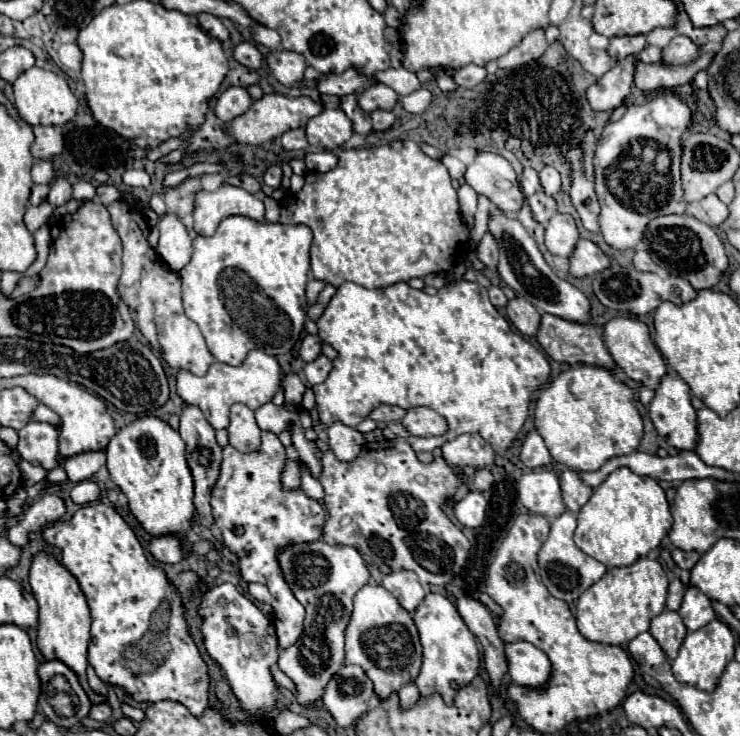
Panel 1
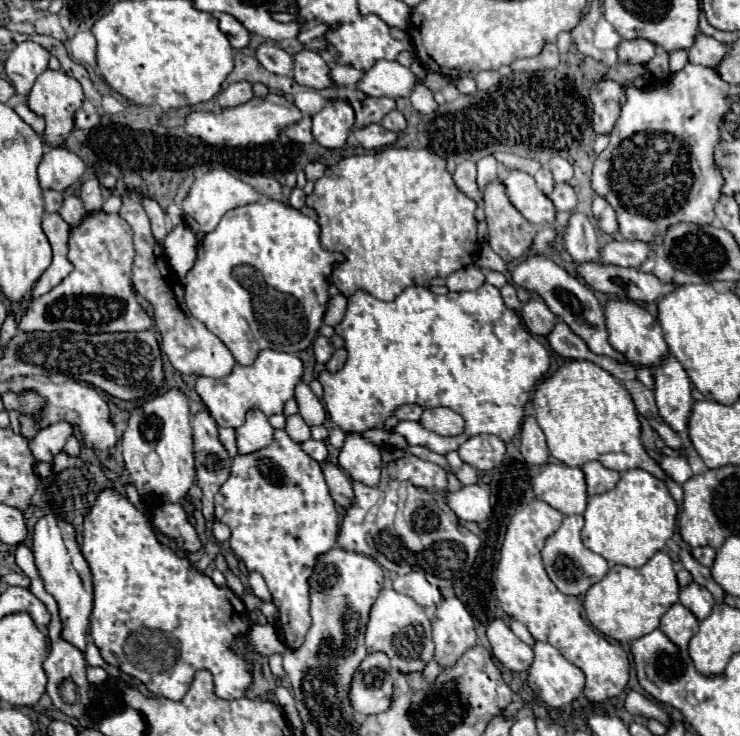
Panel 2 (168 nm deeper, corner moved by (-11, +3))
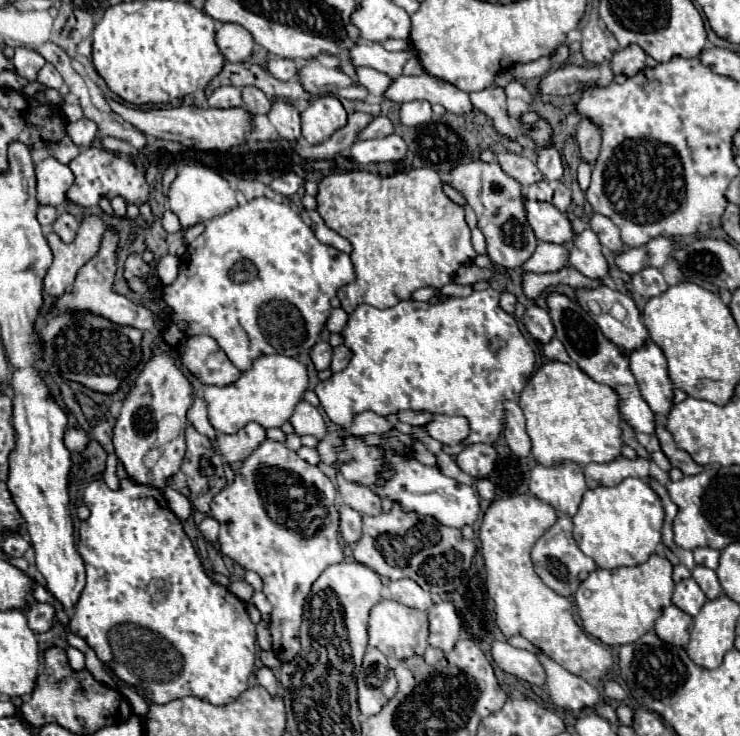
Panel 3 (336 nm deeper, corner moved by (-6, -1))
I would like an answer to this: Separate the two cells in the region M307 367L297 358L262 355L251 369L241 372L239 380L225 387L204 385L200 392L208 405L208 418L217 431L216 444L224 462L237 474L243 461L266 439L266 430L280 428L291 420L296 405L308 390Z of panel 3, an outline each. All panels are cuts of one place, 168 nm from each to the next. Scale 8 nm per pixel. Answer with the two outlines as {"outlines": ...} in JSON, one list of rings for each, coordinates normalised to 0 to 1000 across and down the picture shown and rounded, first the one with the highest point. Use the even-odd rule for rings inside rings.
{"outlines":[[[[368,481],[354,482],[342,492],[339,501],[326,505],[323,516],[304,526],[291,523],[276,523],[270,533],[276,545],[281,550],[281,568],[293,590],[315,590],[339,573],[350,575],[358,584],[365,582],[378,582],[382,576],[393,571],[400,550],[409,543],[412,533],[416,530],[418,515],[415,512],[415,499],[401,486],[385,482]]],[[[339,573],[315,590],[295,590],[292,603],[303,628],[320,644],[328,626],[359,596],[359,584],[350,575]]]]}

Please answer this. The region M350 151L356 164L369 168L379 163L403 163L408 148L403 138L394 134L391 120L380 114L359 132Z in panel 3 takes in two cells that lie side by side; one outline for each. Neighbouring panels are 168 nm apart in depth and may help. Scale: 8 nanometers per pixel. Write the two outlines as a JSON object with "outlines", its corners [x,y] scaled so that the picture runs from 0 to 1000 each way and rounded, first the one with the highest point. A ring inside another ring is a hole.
{"outlines":[[[[514,155],[485,179],[482,190],[511,189],[528,182],[532,182],[532,170],[528,168],[528,163],[524,159]]],[[[528,182],[511,189],[481,190],[473,205],[481,223],[486,223],[488,228],[499,228],[512,221],[545,221],[551,201],[543,186]]]]}

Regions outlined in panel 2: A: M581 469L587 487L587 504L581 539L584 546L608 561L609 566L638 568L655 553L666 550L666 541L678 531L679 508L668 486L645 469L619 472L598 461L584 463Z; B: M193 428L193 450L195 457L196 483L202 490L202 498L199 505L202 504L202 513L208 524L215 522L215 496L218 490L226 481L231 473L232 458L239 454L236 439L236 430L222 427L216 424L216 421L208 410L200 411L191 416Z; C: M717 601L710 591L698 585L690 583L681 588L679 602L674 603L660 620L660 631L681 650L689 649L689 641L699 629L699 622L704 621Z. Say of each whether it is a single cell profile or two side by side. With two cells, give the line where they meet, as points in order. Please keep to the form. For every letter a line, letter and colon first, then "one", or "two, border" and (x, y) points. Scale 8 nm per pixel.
A: two, border (621, 472), (619, 478), (609, 490), (588, 497)
B: two, border (219, 428), (219, 441), (231, 458)
C: two, border (678, 602), (681, 602), (698, 622)

